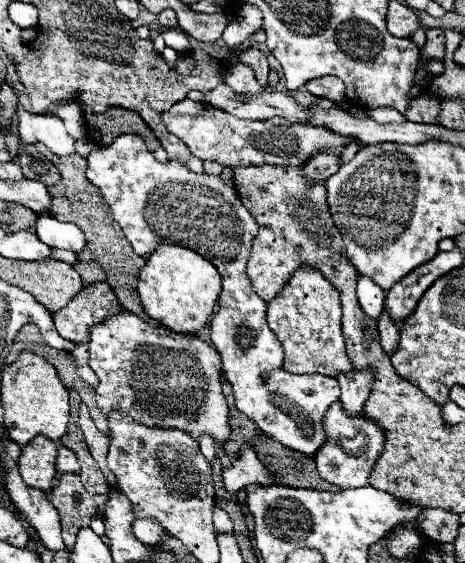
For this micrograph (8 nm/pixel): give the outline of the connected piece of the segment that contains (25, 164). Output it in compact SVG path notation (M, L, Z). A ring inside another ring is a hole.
M18 145L18 165L28 179L38 179L44 185L54 185L60 181L56 167L34 145Z

